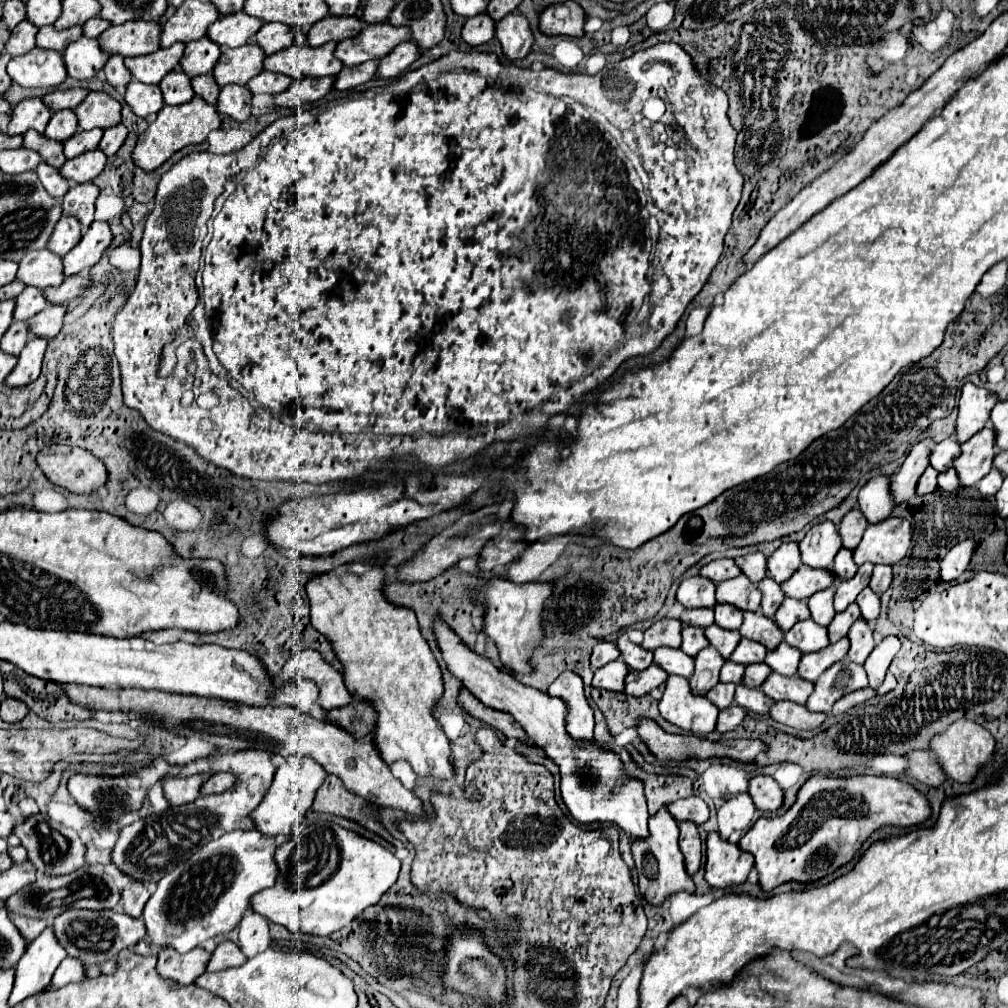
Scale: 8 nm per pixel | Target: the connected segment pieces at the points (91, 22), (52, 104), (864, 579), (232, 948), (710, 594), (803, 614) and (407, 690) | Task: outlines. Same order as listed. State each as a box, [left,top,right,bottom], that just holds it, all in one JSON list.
[[82,17,108,39],[42,89,88,113],[834,565,872,613],[208,941,246,971],[676,575,716,609],[774,599,810,633],[308,565,454,779]]

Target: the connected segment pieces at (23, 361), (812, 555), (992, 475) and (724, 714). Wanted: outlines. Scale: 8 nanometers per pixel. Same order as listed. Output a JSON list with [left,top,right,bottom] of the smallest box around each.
[[4,337,46,387],[798,521,842,569],[978,469,1004,497],[716,705,746,733]]

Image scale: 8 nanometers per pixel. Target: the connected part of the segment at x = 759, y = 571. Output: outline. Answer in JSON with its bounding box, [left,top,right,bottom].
[734,551,766,583]

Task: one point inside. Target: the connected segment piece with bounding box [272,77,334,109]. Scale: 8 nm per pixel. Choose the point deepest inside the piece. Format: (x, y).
(305, 92)

